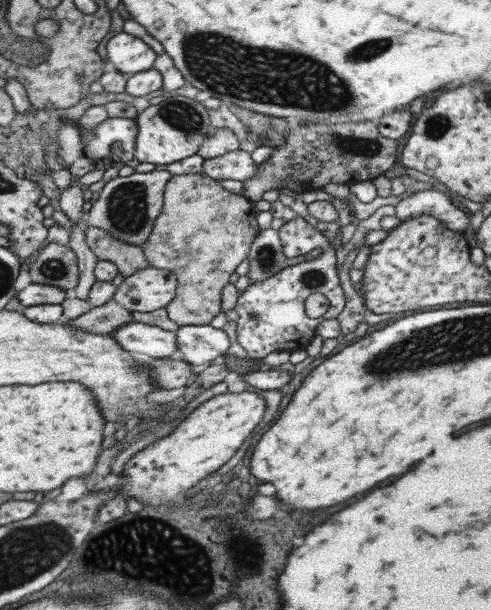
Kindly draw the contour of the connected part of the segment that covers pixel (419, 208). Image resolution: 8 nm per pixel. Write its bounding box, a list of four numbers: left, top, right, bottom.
[396,190,469,232]

